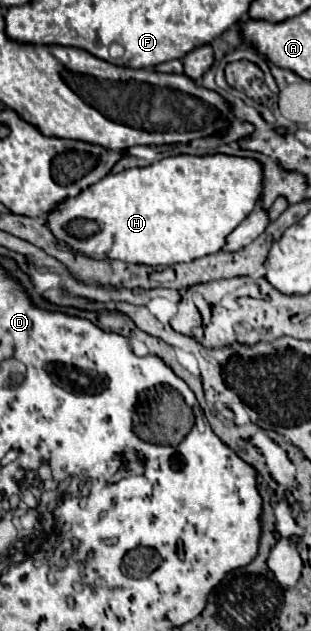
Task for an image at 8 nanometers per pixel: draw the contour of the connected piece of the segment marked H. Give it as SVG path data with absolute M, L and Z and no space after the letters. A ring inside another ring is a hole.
M171 155L155 161L147 167L125 169L121 173L111 173L97 181L95 185L81 191L77 197L67 199L55 211L49 213L47 221L53 235L59 241L69 243L73 249L81 251L93 259L119 259L127 263L143 265L175 265L183 261L193 261L225 247L225 239L237 223L241 223L259 203L263 195L263 165L253 157L237 155ZM73 219L95 221L99 231L87 239L79 239L69 233L67 225Z

